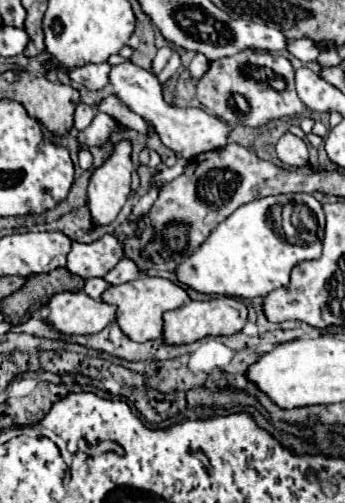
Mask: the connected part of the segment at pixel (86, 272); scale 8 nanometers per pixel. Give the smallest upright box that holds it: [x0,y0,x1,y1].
[67,234,123,280]

